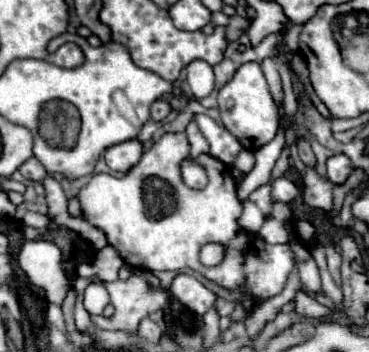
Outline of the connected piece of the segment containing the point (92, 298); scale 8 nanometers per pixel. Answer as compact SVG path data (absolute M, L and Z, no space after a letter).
M92 282L86 292L84 292L84 306L90 314L102 314L104 306L108 302L104 302L104 286L102 284L96 284Z

